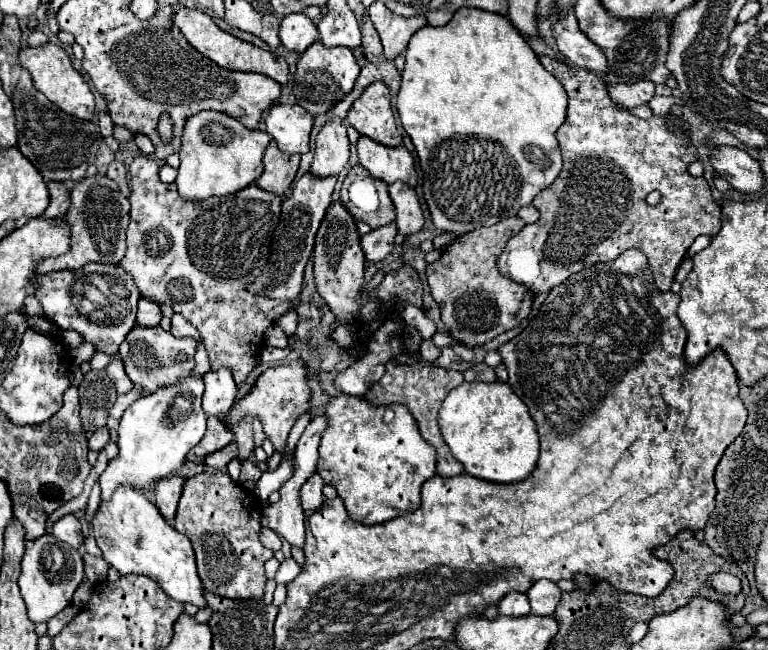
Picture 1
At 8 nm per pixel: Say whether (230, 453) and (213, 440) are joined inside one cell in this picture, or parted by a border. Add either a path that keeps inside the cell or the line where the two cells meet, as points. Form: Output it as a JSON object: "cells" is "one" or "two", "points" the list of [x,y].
{"cells":"two","points":[[205,465],[205,460],[210,455],[214,455],[214,453],[217,453],[219,450],[222,450],[223,448],[226,448],[232,441],[234,441]]}

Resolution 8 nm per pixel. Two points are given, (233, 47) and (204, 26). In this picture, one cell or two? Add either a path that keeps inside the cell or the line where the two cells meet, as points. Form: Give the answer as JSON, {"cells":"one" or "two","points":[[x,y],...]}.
{"cells":"one","points":[[216,37]]}

